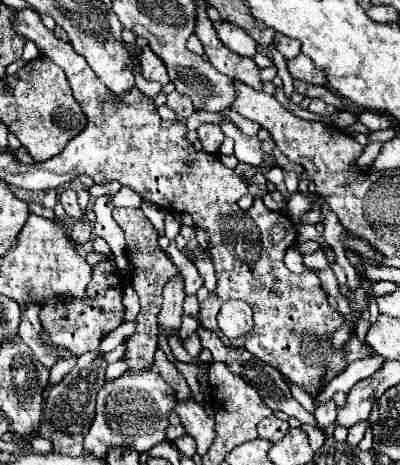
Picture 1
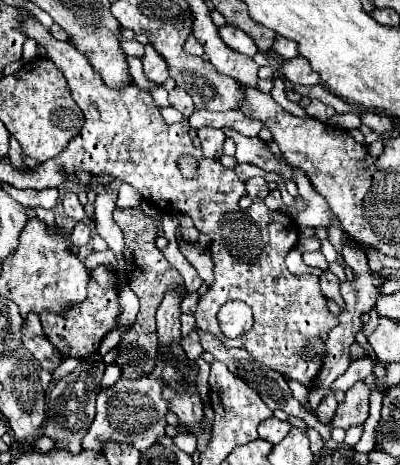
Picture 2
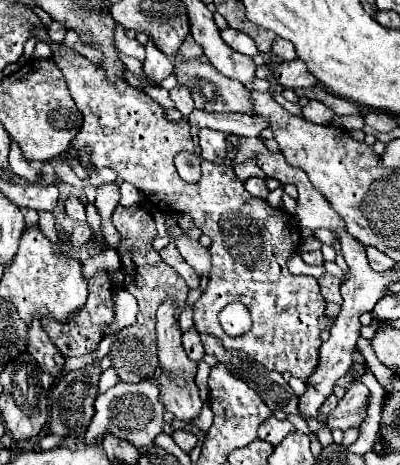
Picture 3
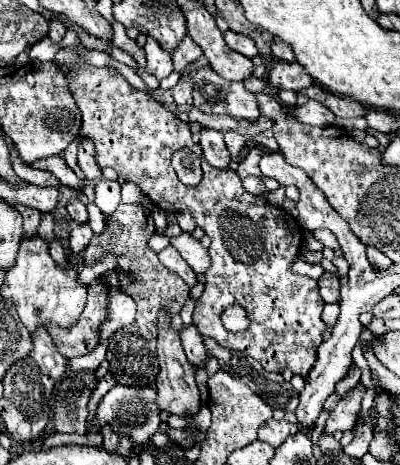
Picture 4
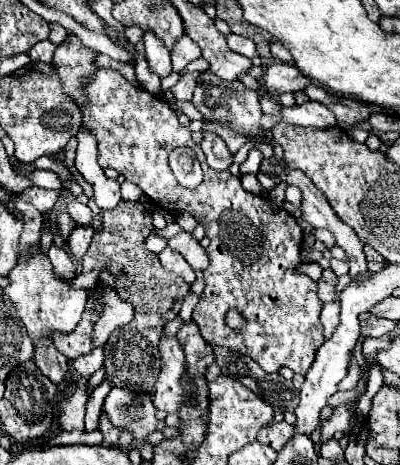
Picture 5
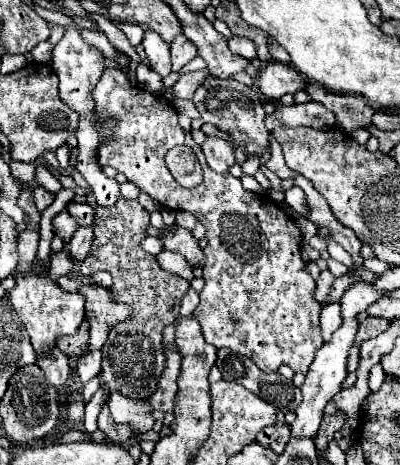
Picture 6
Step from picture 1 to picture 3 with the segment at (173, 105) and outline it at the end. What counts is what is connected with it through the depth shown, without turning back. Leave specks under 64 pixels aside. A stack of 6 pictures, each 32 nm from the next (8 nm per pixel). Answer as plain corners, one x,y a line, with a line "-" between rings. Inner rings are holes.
174,86
170,90
170,98
174,102
174,106
184,114
184,116
190,116
190,112
194,110
194,104
192,104
192,96
188,92
186,86

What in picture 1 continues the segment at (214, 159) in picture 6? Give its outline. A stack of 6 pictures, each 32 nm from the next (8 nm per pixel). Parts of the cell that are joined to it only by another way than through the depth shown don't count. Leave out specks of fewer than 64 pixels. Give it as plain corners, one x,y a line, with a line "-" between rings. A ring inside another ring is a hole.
202,124
198,128
198,140
202,142
204,152
218,154
218,148
220,148
220,144
224,140
224,134
222,134
220,126
216,126
216,124

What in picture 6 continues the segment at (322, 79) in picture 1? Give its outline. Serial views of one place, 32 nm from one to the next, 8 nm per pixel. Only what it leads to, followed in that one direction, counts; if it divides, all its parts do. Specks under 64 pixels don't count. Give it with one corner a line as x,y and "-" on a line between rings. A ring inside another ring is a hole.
270,62
266,68
262,68
258,76
258,90
264,98
278,102
284,94
294,94
298,90
306,88
306,80
288,64
282,62

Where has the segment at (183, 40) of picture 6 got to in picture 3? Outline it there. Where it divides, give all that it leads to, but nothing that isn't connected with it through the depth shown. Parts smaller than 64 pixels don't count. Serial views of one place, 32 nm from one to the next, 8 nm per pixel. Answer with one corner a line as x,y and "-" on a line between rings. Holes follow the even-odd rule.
186,36
180,50
182,50
184,58
200,58
202,56
202,48
200,48
200,44
196,44
196,40
192,36

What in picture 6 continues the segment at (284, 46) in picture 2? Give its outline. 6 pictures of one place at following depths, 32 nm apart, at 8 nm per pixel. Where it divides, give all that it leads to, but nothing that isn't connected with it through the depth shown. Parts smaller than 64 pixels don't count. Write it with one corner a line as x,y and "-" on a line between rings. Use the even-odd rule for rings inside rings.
272,42
272,44
270,44
270,56
272,56
272,60
276,60
276,62
290,64
288,52
284,52
284,48
282,48
278,42

